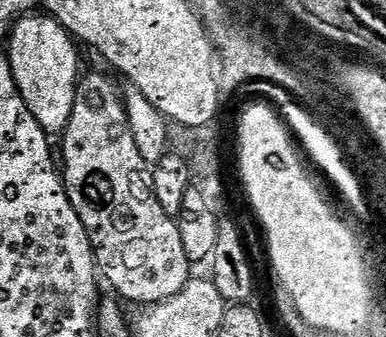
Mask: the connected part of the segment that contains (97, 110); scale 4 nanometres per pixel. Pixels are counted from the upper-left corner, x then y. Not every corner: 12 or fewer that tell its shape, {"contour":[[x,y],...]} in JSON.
{"contour":[[79,83],[62,177],[122,297],[190,263],[115,88]]}

